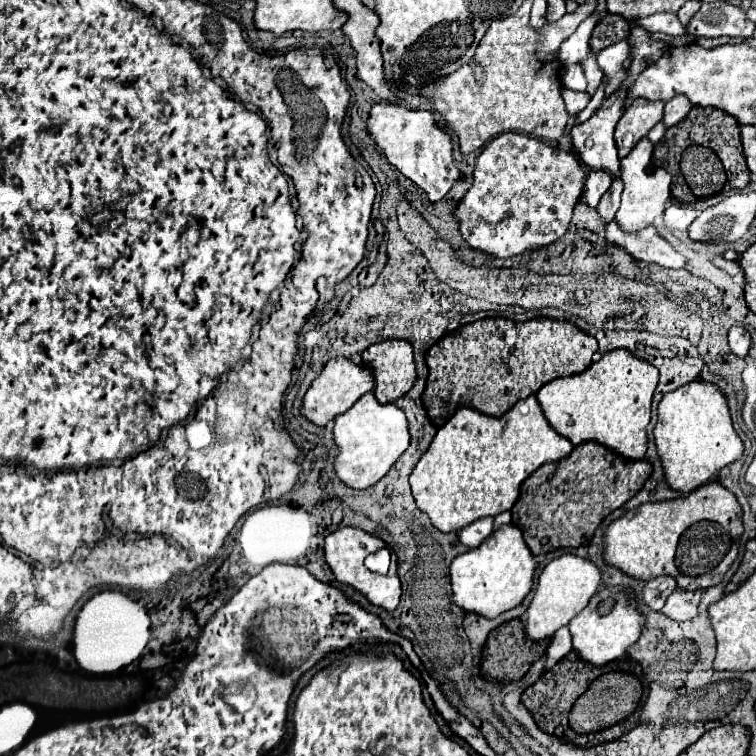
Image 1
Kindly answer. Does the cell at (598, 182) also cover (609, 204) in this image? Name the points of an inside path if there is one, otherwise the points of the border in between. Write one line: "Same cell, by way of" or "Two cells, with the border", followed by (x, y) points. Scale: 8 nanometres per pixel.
Two cells, with the border (596, 208), (599, 204), (599, 201), (601, 200), (601, 197), (603, 197), (603, 195), (610, 189), (612, 180)

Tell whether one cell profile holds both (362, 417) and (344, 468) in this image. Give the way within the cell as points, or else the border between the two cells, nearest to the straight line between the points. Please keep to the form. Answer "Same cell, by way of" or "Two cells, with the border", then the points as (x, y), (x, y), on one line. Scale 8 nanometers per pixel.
Same cell, by way of (358, 451)

